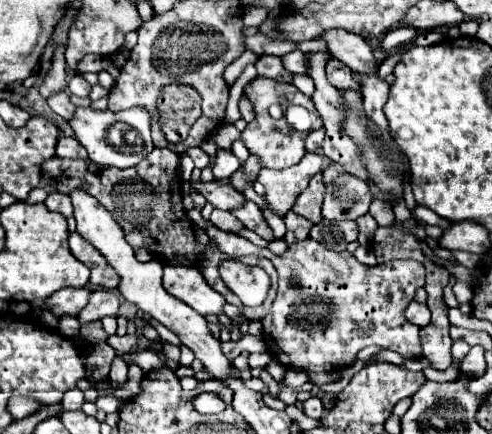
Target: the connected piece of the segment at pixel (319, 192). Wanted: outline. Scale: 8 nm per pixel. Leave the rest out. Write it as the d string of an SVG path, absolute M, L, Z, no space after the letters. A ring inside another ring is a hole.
M315 175L307 189L301 191L301 195L297 197L297 203L293 205L293 211L297 215L303 215L305 219L309 219L311 223L319 223L321 221L321 203L325 197L325 185L321 175Z

